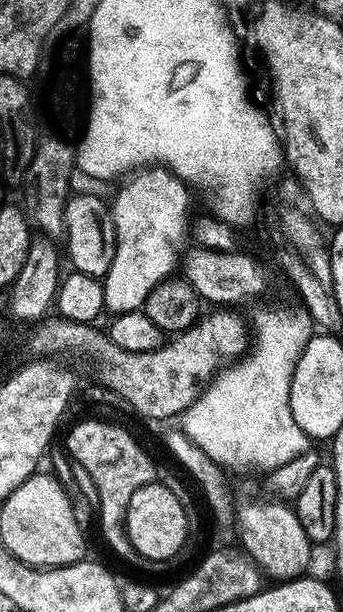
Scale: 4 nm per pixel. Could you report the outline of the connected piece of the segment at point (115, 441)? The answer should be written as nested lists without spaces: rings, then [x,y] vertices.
[[[90,418],[87,422],[78,422],[66,434],[66,450],[78,461],[78,466],[90,477],[94,485],[94,494],[98,497],[98,522],[102,525],[102,538],[132,565],[143,565],[144,559],[136,552],[126,535],[126,513],[128,503],[136,488],[155,481],[154,462],[150,454],[125,430],[114,422],[101,422]]]

